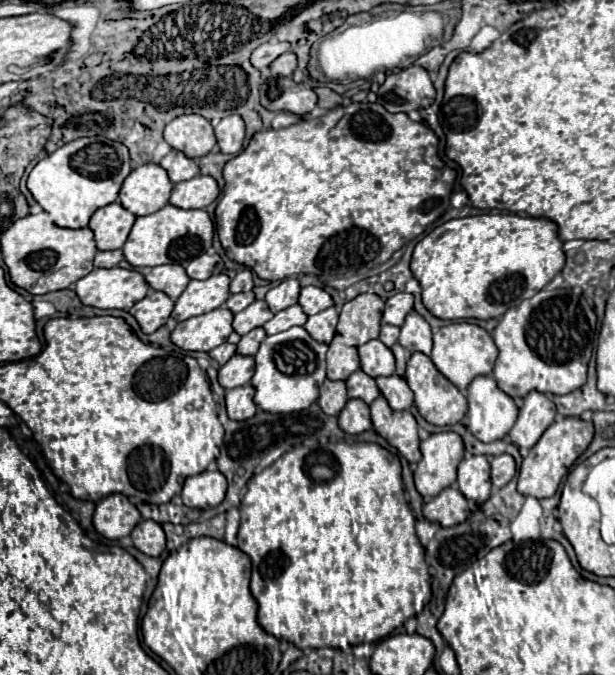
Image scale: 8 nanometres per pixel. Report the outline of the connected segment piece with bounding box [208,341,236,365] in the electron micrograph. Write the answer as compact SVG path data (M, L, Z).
M222 343L222 345L218 345L216 349L212 349L208 355L212 357L212 359L216 359L216 363L218 365L224 365L232 355L236 353L236 345L232 345L232 343Z

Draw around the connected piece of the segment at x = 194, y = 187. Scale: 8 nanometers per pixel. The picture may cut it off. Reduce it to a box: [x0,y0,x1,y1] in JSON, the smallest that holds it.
[170,175,220,209]

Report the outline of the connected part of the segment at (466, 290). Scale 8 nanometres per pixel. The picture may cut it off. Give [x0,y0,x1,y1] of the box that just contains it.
[412,213,564,319]

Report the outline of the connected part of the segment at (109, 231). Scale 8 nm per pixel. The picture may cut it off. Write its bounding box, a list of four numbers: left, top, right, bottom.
[90,203,134,251]

